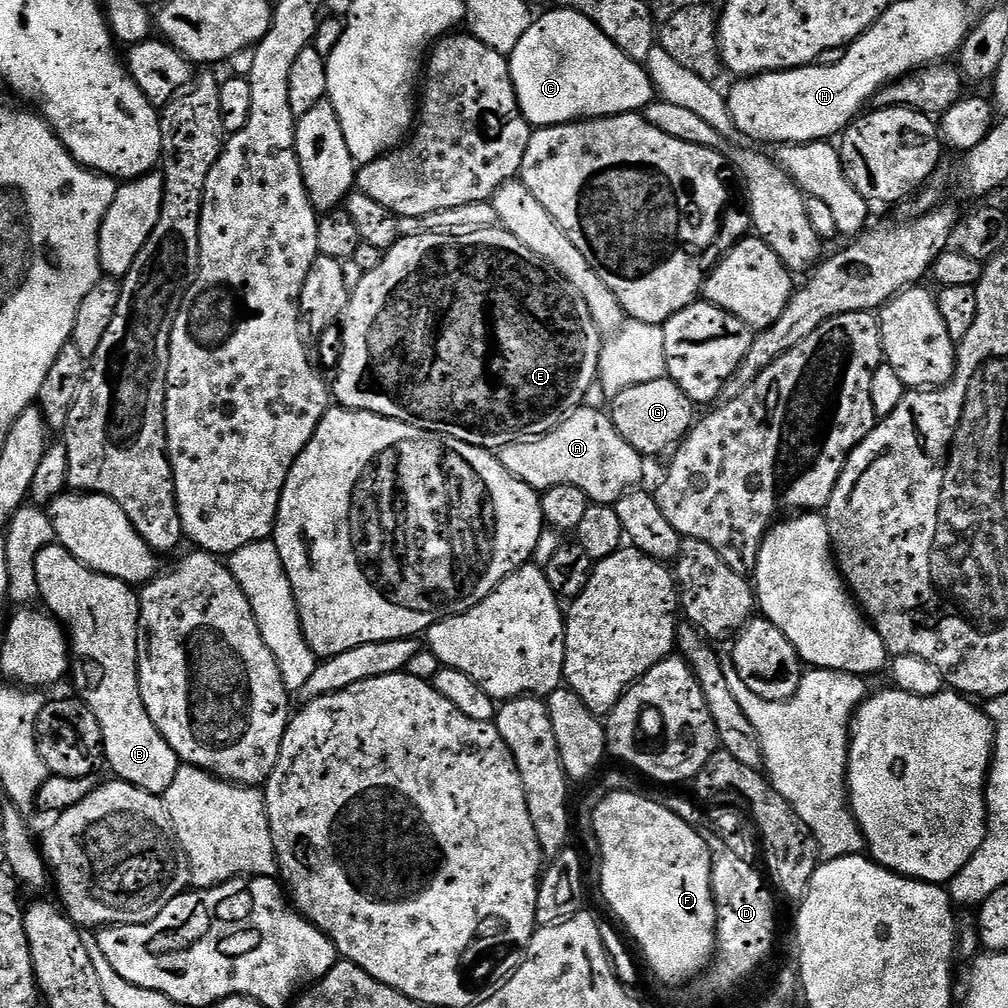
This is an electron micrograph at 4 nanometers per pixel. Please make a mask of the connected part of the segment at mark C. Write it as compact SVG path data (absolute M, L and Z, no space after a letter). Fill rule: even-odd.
M559 6L553 8L553 12L548 12L545 16L537 15L533 19L532 24L526 30L526 34L522 34L522 39L519 40L518 46L514 46L514 50L510 53L514 90L516 91L522 114L527 118L529 124L536 128L549 128L555 124L571 124L577 120L587 120L597 116L621 116L627 112L640 112L647 108L654 99L652 77L648 75L647 67L641 61L630 58L625 52L618 50L616 43L610 38L606 38L606 34L602 34L602 30L598 26L594 26L594 22L590 22L590 18L586 18L569 8L561 8Z

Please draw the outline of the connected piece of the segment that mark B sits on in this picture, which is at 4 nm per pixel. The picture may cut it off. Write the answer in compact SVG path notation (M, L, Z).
M53 542L50 546L46 546L42 550L42 554L38 554L38 562L34 562L34 574L38 578L38 590L40 591L38 600L51 615L60 621L61 625L70 633L70 681L76 687L75 695L88 705L88 709L94 714L94 718L98 718L98 726L104 735L104 760L113 768L115 775L121 780L128 781L129 784L138 786L147 792L162 794L170 786L170 782L174 782L174 774L180 769L181 761L174 754L174 750L170 750L170 746L166 742L166 738L162 738L162 734L158 734L158 730L154 726L154 722L150 722L150 714L146 714L146 706L142 702L142 694L140 693L140 659L138 658L138 630L140 629L140 598L137 589L125 581L118 578L110 578L101 572L90 570L78 558L74 558L74 554L70 554L70 550L66 550L58 542Z

